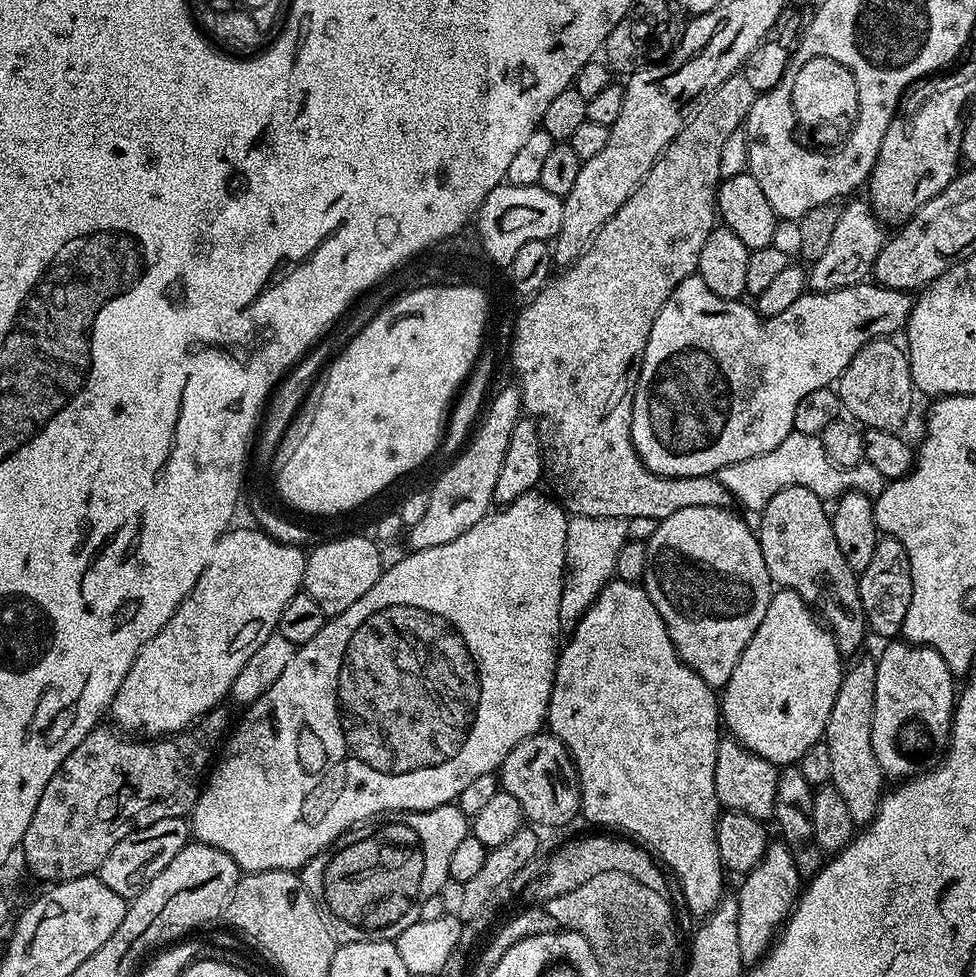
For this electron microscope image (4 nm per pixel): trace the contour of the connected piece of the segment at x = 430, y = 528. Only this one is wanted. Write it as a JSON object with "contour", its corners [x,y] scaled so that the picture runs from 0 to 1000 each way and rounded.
{"contour":[[[528,392],[518,394],[506,405],[503,406],[486,445],[478,451],[474,460],[476,463],[448,489],[447,496],[441,499],[436,526],[432,526],[432,531],[421,537],[417,546],[423,562],[457,559],[457,555],[465,555],[469,547],[482,542],[482,538],[500,527],[505,519],[504,507],[506,497],[510,497],[510,481],[514,481],[514,473],[523,456],[523,444],[527,444],[527,436],[535,426],[533,399]]]}

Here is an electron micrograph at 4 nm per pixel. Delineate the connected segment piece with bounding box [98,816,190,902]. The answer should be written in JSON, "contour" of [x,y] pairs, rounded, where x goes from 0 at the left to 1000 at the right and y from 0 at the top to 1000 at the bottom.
{"contour":[[[190,836],[166,837],[166,841],[158,841],[149,847],[139,847],[105,882],[101,898],[117,915],[126,921],[135,922],[161,897],[178,882],[178,874],[182,874],[195,862],[195,843]]]}

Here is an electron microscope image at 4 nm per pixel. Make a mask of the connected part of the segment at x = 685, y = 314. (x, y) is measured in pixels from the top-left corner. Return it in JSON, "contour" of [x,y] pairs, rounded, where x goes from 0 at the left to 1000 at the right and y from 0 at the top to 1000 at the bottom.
{"contour":[[[716,280],[704,282],[686,301],[684,308],[676,314],[676,320],[670,325],[670,334],[660,352],[660,359],[654,369],[654,380],[650,385],[650,396],[647,398],[648,406],[648,455],[656,466],[656,472],[664,478],[664,482],[673,483],[676,487],[685,489],[704,489],[706,487],[727,487],[736,485],[744,477],[752,473],[760,473],[764,469],[773,469],[777,465],[785,465],[797,456],[809,443],[813,442],[814,420],[818,420],[818,411],[830,403],[830,399],[847,397],[853,391],[860,390],[861,384],[867,375],[883,358],[888,351],[889,339],[897,338],[897,343],[903,345],[917,345],[917,340],[929,333],[936,312],[935,304],[929,298],[921,295],[906,295],[897,289],[882,289],[874,291],[871,295],[860,295],[849,299],[825,298],[801,321],[789,323],[786,327],[772,321],[772,318],[762,312],[762,309],[752,307],[737,307],[723,291],[719,289]]]}

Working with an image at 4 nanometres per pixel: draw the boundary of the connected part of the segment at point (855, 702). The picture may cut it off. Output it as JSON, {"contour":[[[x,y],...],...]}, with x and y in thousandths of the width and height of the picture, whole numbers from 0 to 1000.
{"contour":[[[897,670],[880,671],[876,672],[878,676],[873,681],[870,679],[865,685],[865,693],[859,702],[859,714],[855,714],[855,727],[850,727],[850,735],[843,756],[850,768],[850,788],[852,789],[850,801],[859,809],[859,813],[863,813],[863,818],[867,820],[867,829],[871,829],[871,837],[878,844],[883,845],[897,834],[898,825],[904,814],[904,806],[902,807],[904,791],[893,763],[893,732],[895,731],[899,672]]]}

